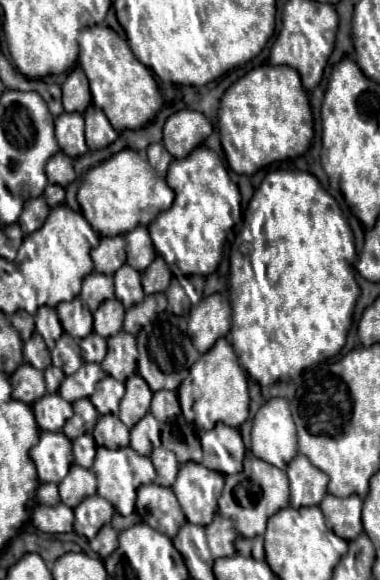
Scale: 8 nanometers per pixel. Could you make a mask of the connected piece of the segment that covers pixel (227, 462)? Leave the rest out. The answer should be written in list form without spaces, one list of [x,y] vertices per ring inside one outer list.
[[[217,422],[213,430],[201,436],[203,446],[203,464],[221,474],[239,474],[243,470],[245,444],[237,428],[231,428],[223,422]]]

